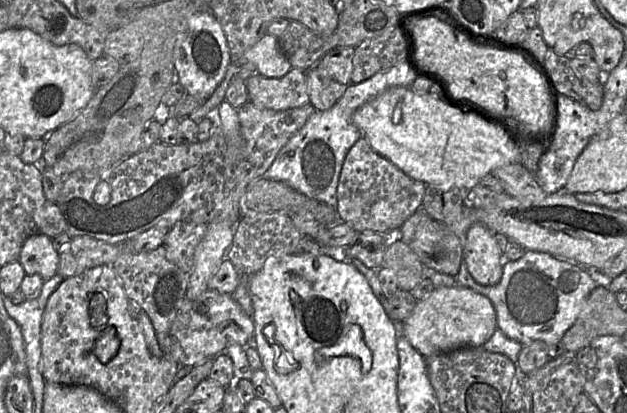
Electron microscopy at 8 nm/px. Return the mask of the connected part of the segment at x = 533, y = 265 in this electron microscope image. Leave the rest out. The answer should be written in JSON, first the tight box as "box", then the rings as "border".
{"box":[455,250,611,346],"border":[[[527,250],[520,259],[504,263],[502,278],[496,285],[484,286],[477,283],[464,261],[455,276],[456,285],[471,288],[491,300],[496,311],[497,328],[523,346],[536,340],[545,341],[548,345],[560,342],[566,331],[576,321],[588,295],[599,285],[607,287],[611,279],[601,275],[599,270],[588,270],[582,266],[558,260],[548,253],[530,250]]]}

